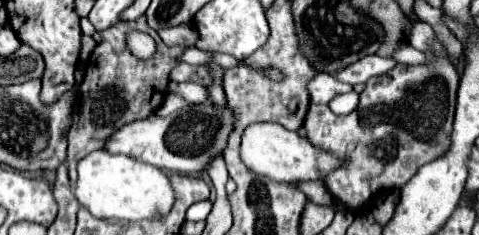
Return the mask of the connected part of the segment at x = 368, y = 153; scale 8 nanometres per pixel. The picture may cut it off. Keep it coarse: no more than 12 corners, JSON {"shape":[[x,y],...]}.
{"shape":[[428,54],[366,82],[310,104],[312,146],[352,212],[450,148],[460,76]]}

